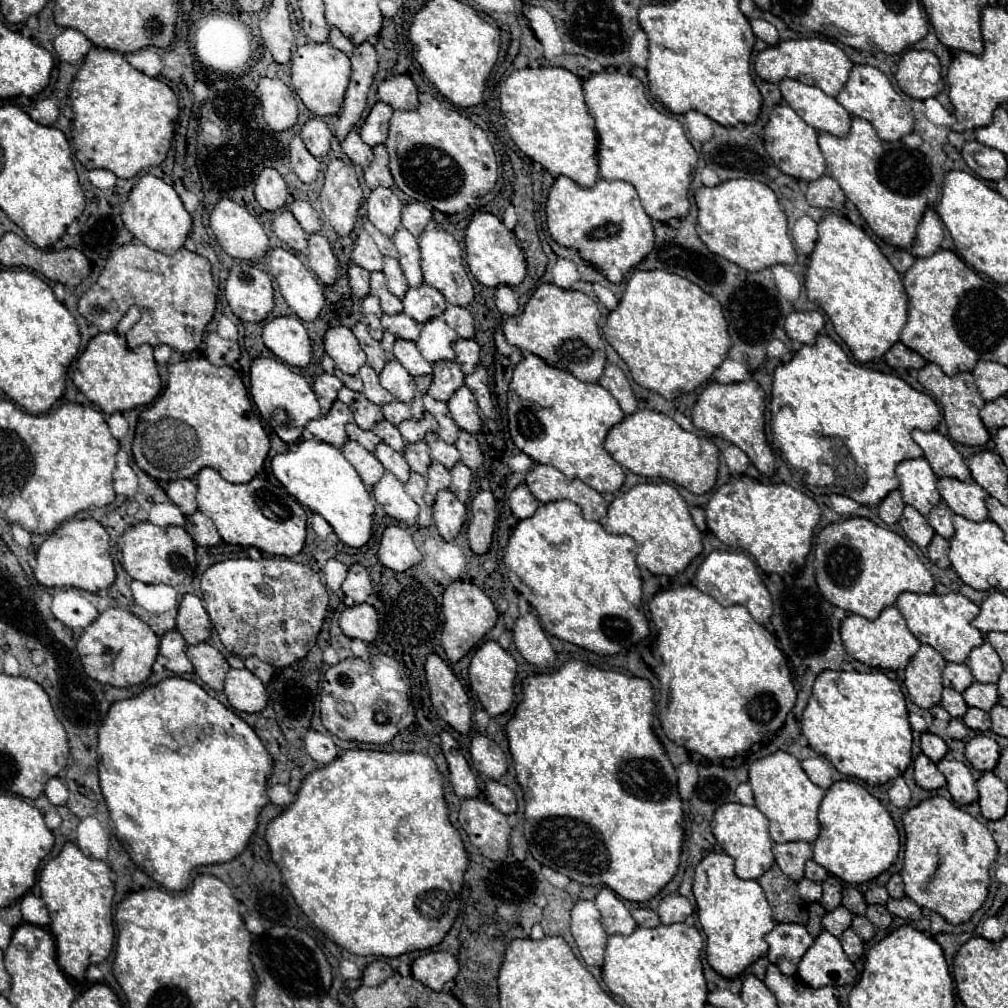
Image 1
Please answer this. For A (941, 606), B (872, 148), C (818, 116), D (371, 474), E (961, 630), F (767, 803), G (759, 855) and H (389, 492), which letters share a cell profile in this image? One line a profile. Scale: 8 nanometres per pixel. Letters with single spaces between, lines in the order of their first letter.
A E
B
C
D
F
G
H

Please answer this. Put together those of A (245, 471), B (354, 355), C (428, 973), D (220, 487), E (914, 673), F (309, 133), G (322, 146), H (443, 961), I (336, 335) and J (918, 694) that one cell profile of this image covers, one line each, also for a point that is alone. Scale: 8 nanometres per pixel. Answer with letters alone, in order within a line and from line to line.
A
B I
C H
D
E J
F G

